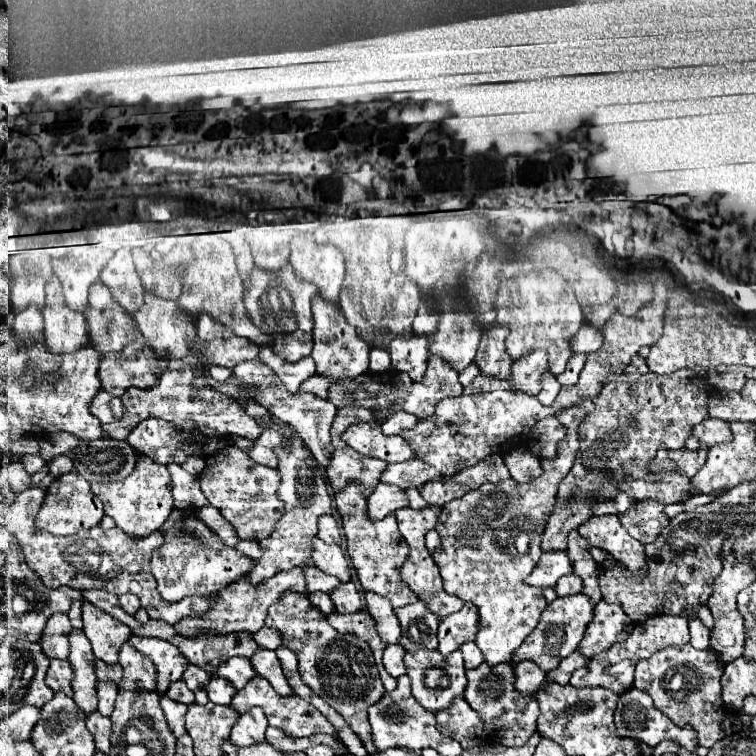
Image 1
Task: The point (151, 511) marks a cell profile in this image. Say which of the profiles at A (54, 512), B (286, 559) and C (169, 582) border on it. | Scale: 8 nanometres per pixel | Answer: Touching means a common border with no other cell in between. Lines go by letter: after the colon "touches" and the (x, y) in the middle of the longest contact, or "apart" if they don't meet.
A: touches (98, 498)
B: apart
C: touches (166, 519)

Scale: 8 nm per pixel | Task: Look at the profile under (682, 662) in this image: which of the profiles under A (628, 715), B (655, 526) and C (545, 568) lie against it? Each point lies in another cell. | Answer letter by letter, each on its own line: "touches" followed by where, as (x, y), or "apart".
A: touches (666, 715)
B: apart
C: apart

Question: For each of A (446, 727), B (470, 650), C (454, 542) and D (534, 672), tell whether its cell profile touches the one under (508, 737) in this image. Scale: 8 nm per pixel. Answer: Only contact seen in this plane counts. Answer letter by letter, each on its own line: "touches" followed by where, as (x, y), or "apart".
A: touches (476, 714)
B: touches (475, 666)
C: touches (495, 664)
D: touches (518, 690)

